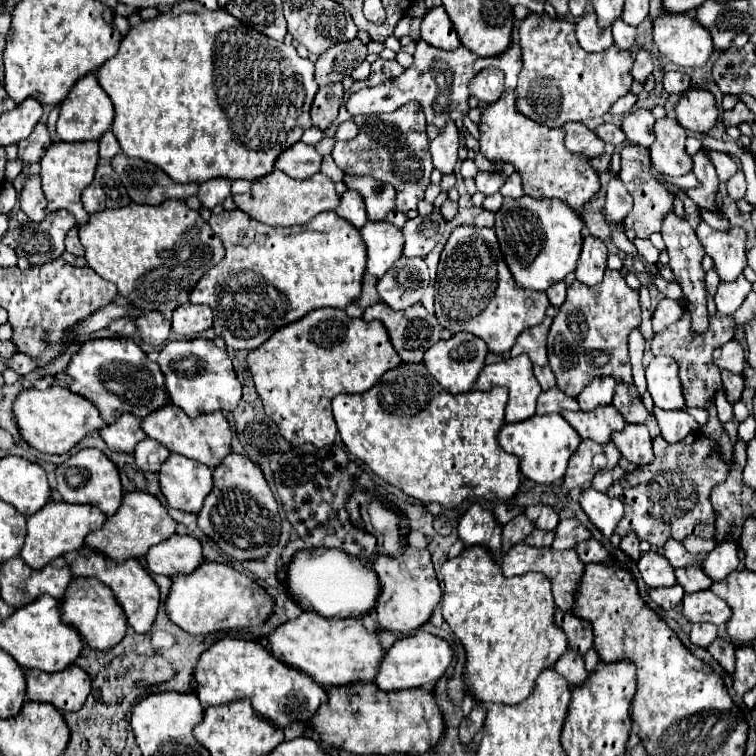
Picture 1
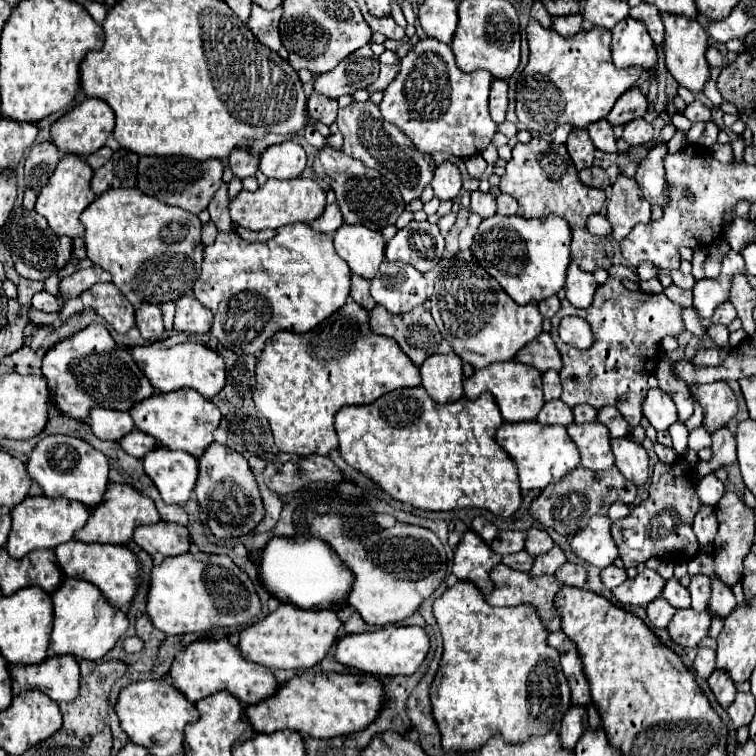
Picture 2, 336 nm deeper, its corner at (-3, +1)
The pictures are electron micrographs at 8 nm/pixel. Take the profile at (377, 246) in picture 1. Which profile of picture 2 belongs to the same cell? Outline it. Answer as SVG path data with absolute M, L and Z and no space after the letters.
M342 225L334 233L334 249L348 263L352 273L372 279L384 261L386 241L380 231L364 229L364 225Z

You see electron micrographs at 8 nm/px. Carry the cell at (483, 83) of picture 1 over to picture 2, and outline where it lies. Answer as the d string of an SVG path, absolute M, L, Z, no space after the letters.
M492 81L490 89L490 117L494 123L502 123L506 119L508 107L508 85L506 81Z

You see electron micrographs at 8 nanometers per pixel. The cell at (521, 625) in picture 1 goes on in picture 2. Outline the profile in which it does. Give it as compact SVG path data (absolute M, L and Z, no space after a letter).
M458 581L434 601L434 617L444 639L444 653L430 685L430 703L446 753L478 751L494 735L500 735L508 745L518 745L532 737L560 731L560 721L570 707L568 683L564 681L556 649L546 645L548 633L544 633L544 625L540 625L540 619L528 605L514 609L490 607L476 593L474 585Z

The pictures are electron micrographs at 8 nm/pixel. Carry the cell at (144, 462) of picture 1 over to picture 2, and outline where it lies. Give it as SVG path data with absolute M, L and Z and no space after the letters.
M134 429L132 433L128 433L122 441L120 441L120 447L132 455L132 457L144 457L144 453L150 453L154 447L156 447L156 439L148 437L146 433L140 433L138 429Z

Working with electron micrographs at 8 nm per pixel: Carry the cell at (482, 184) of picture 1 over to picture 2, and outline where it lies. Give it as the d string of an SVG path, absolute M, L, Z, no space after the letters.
M474 191L472 199L470 199L470 211L478 213L482 219L492 217L496 213L496 199L490 193Z

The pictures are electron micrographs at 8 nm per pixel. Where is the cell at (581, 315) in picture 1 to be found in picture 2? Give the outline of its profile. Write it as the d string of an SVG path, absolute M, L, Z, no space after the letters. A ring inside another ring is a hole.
M618 279L608 281L598 287L594 293L594 301L588 309L576 309L572 303L562 299L560 311L552 317L552 339L562 355L564 367L560 371L562 379L562 401L568 407L576 407L580 403L588 403L594 409L602 409L612 405L620 409L622 417L630 425L640 425L642 419L642 401L648 391L648 361L656 363L660 355L660 343L664 337L678 337L686 331L682 321L682 307L672 303L664 293L652 295L644 291L628 291ZM566 315L576 315L586 319L594 333L596 343L580 351L572 345L566 345L558 337L558 323Z

